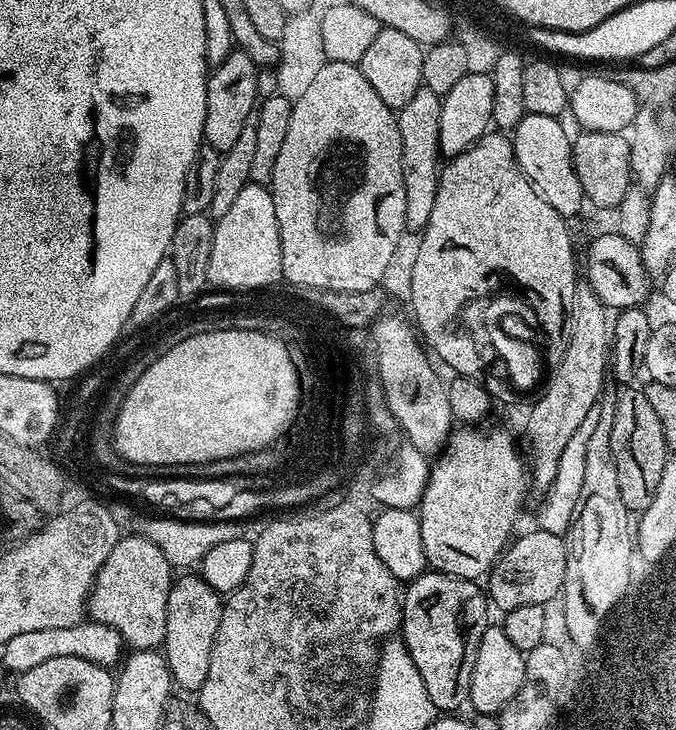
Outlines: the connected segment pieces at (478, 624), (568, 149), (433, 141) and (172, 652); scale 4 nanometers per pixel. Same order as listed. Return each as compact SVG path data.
M425 570L407 585L402 596L402 639L408 647L410 658L414 658L414 666L418 666L418 674L422 674L422 682L426 682L426 694L430 694L430 702L441 713L452 714L456 708L468 704L470 694L470 678L474 678L474 658L478 654L478 642L485 628L489 627L489 601L475 580L463 580L445 572Z
M525 114L522 122L518 122L515 132L511 133L510 139L518 166L536 187L542 202L558 210L560 216L571 218L586 208L586 201L582 182L578 182L578 174L572 165L573 141L570 136L568 140L568 132L560 123L555 116Z
M421 86L398 110L396 125L402 140L402 182L406 194L405 229L409 233L423 233L424 227L430 222L430 213L434 210L434 198L440 181L442 153L440 151L440 119L442 118L442 97L434 94L434 90Z
M184 574L173 579L166 602L166 634L162 651L177 689L185 688L188 694L199 693L206 682L206 670L210 670L210 654L214 650L214 638L222 618L221 593L213 590L198 574Z

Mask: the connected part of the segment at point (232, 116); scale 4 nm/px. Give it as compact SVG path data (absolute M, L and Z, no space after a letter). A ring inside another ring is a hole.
M234 50L226 58L226 62L215 65L208 77L208 93L206 94L206 122L204 123L203 143L213 153L223 154L234 146L234 141L242 135L242 126L246 126L246 118L254 115L258 104L256 96L257 64L242 50Z

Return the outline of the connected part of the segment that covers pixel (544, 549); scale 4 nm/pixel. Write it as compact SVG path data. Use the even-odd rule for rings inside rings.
M533 530L517 535L501 552L499 560L492 566L486 577L486 596L493 605L500 607L501 613L514 610L518 606L546 605L563 593L566 578L566 554L568 546L564 536Z

